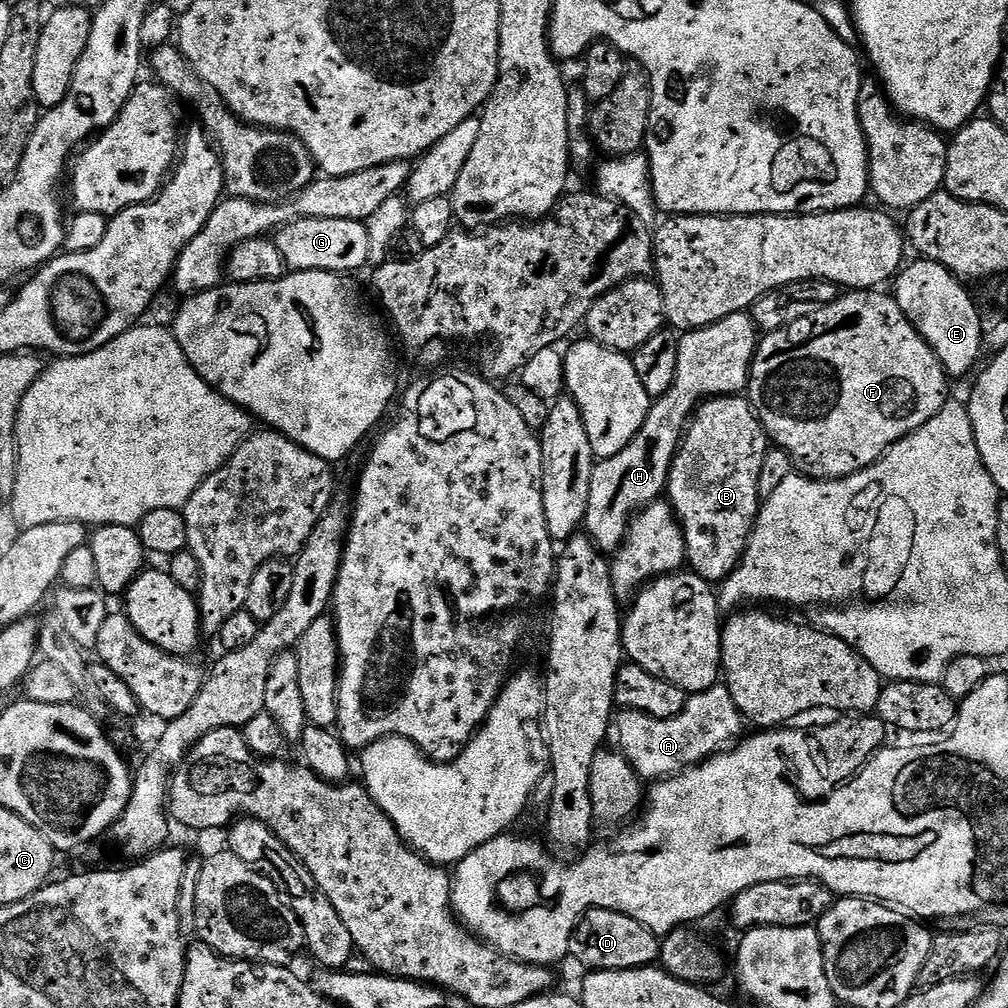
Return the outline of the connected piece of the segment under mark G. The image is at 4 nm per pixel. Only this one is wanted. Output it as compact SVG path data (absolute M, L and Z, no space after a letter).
M302 218L290 222L286 227L275 233L274 239L278 250L282 250L285 265L294 272L343 272L356 274L359 268L369 267L370 264L370 234L365 221L350 218Z

